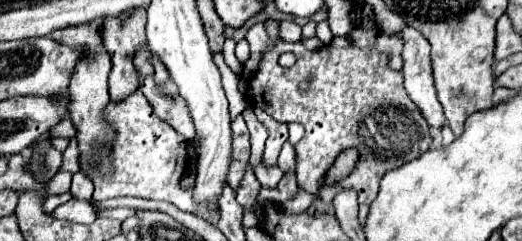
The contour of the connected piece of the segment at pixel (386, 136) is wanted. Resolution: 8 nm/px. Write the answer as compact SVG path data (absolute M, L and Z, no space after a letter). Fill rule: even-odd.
M268 18L264 26L272 46L264 50L260 64L249 80L247 96L265 100L266 110L274 120L286 124L298 122L306 128L304 138L294 148L298 160L298 186L306 188L310 194L320 194L320 200L330 204L330 200L334 200L334 192L316 192L318 180L342 150L356 148L360 152L360 160L352 174L336 184L336 192L342 192L342 188L354 188L360 204L370 204L376 198L378 182L384 172L418 158L432 142L424 116L406 96L402 74L390 70L386 54L378 50L322 46L310 52L300 42L282 40L278 34L278 20ZM284 52L292 52L296 56L296 64L292 68L282 68L278 64L278 58ZM302 82L310 84L308 90L300 88Z

